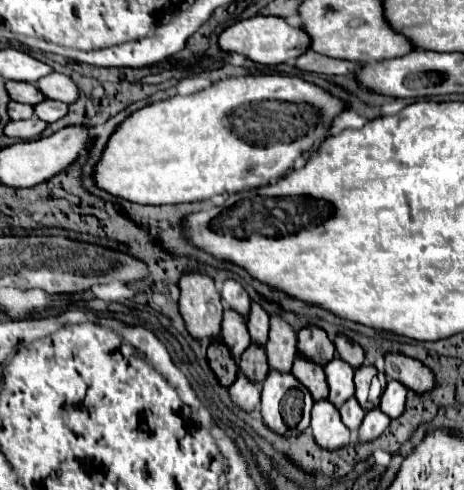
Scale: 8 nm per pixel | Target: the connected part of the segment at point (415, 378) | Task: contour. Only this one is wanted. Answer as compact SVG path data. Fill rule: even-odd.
M389 353L385 357L385 373L391 379L397 379L407 389L417 391L417 393L427 393L435 385L435 377L433 377L433 371L429 367L425 367L417 359L397 355L397 353Z

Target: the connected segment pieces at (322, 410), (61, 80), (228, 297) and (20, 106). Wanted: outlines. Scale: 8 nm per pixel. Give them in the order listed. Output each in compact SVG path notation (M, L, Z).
M317 401L311 411L311 431L317 445L321 445L325 451L337 451L345 445L349 445L351 431L343 425L339 411L333 409L333 405L325 401Z
M49 73L45 79L35 81L33 85L35 85L47 99L57 99L57 101L63 101L63 103L73 103L73 101L77 101L77 97L79 97L77 85L75 85L69 77L65 77L65 75L61 75L61 73Z
M227 279L227 281L223 283L221 299L227 303L227 307L231 307L233 311L237 311L239 315L243 315L243 317L249 315L251 299L249 299L249 295L243 291L243 287L241 287L237 281Z
M11 101L7 105L7 113L11 119L31 119L33 117L33 107L25 105L25 103L15 103Z

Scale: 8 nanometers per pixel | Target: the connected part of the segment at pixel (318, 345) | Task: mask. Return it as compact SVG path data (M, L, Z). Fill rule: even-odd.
M305 327L297 333L297 353L311 363L327 365L335 357L335 345L329 341L327 333L319 327Z

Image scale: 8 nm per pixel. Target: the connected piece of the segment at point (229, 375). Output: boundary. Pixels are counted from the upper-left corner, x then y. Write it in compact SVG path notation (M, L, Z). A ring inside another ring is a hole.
M215 339L211 345L209 345L209 351L207 351L207 361L209 361L209 367L211 371L217 375L219 383L223 387L231 387L233 381L237 379L237 365L231 357L231 353L227 351L225 343L221 339Z

